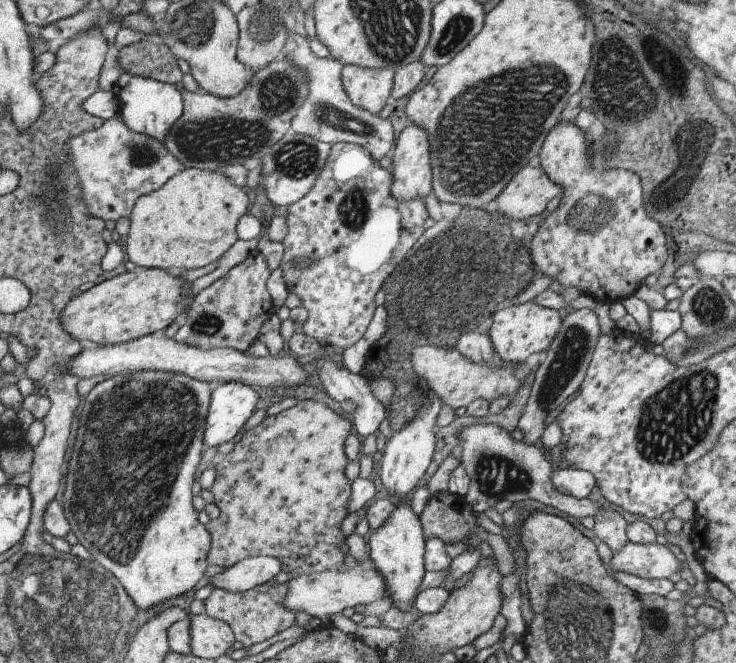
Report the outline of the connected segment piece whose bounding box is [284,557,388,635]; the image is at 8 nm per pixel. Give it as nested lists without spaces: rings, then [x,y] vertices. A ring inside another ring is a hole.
[[[372,558],[365,562],[356,560],[355,566],[347,564],[344,570],[324,570],[314,571],[310,574],[303,573],[294,577],[288,584],[288,594],[284,598],[284,606],[292,612],[306,612],[310,616],[315,616],[322,620],[322,623],[334,625],[335,628],[346,634],[355,635],[358,625],[343,616],[342,612],[346,608],[354,608],[358,605],[366,606],[374,601],[388,598],[386,582],[382,574],[374,568]]]

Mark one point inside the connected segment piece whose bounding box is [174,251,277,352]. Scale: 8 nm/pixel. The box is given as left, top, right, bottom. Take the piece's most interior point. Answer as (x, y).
(230, 313)

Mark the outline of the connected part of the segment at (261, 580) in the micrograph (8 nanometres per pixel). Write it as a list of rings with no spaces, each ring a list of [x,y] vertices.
[[[252,556],[216,574],[211,581],[216,589],[245,592],[265,583],[271,583],[282,570],[282,562],[274,556]]]

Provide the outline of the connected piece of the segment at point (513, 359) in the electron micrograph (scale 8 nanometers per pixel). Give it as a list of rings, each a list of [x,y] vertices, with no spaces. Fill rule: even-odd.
[[[532,301],[510,306],[504,303],[488,322],[488,336],[492,342],[494,359],[516,364],[516,362],[525,362],[531,354],[547,351],[561,324],[562,318],[558,310],[542,307]]]

